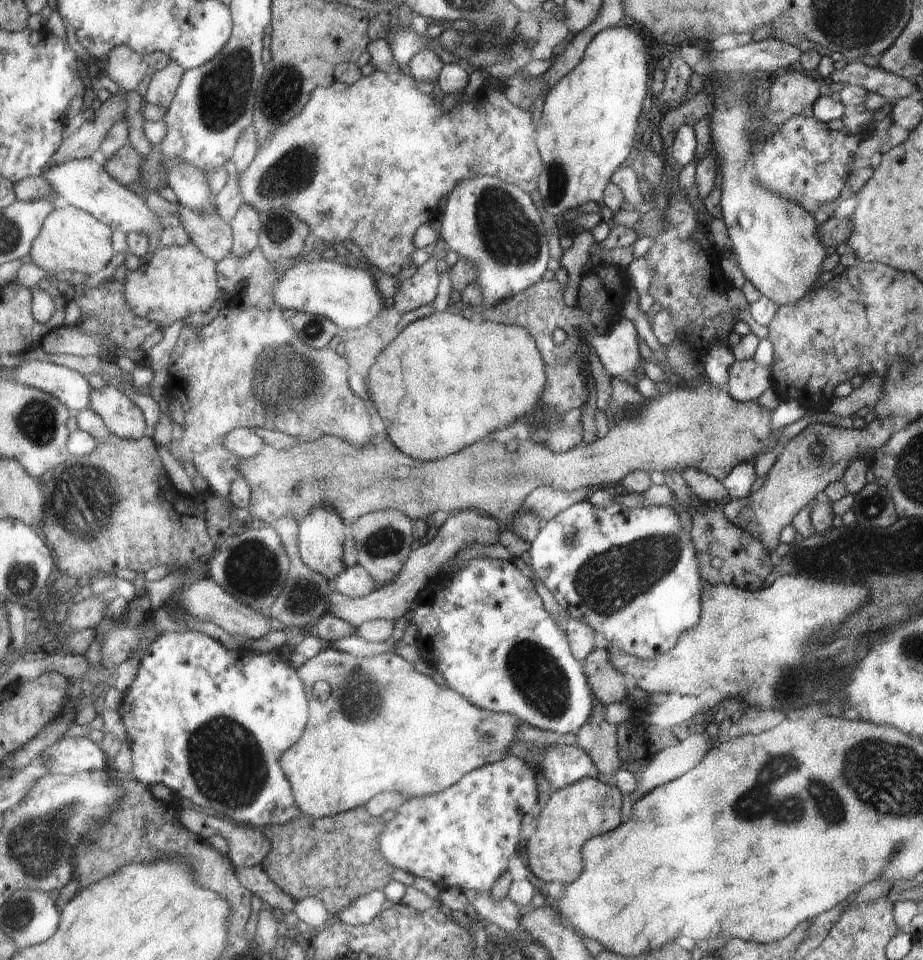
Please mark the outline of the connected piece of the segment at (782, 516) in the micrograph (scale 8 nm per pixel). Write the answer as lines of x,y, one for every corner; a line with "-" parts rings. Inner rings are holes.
894,417
876,418
864,428
845,429
830,423
810,425
796,437
788,438
767,477
761,479
752,492
743,499
724,501
721,509
728,520
744,529
765,546
766,550
776,550
780,533
792,522
796,514
812,502
830,484
842,481
852,460
864,457
865,453
884,446
898,424

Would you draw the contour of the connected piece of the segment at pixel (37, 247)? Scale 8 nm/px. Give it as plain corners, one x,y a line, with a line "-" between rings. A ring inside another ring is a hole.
63,203
44,223
33,246
32,261
52,276
64,270
81,272
88,276
104,270
116,256
112,236
114,229
99,217
77,206

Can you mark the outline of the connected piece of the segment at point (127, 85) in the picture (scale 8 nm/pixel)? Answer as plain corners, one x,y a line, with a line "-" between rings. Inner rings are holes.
120,45
108,57
109,68
106,72
121,90
138,90
148,76
148,56
140,54
131,46

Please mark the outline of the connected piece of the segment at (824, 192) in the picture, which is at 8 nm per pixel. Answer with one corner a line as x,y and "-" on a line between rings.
796,115
782,119
783,126
755,154
756,176
766,188
814,212
818,204
838,197
846,184
852,154
844,148
844,134
831,130
827,123

